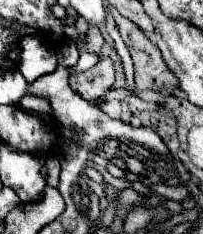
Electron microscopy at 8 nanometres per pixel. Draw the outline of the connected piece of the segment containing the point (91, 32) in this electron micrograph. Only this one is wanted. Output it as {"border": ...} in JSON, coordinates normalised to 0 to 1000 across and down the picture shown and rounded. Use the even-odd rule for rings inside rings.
{"border":[[[433,124],[433,141],[424,141],[424,184],[414,184],[424,218],[443,218],[443,226],[483,226],[483,235],[493,235],[502,192],[512,192],[512,167],[502,167],[493,132],[483,132],[483,124]]]}

